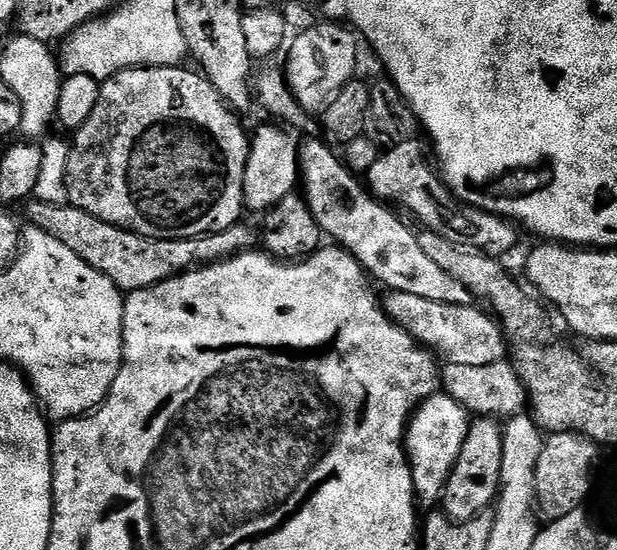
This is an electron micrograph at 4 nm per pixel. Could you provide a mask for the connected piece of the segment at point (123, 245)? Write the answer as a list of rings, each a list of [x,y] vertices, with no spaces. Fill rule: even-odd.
[[[31,201],[26,207],[27,215],[31,218],[30,226],[57,237],[61,245],[73,249],[81,261],[93,265],[97,273],[109,277],[109,281],[113,281],[113,285],[117,285],[124,293],[152,287],[184,271],[206,267],[208,263],[221,263],[232,255],[252,250],[257,243],[256,228],[254,231],[246,227],[243,221],[212,235],[198,235],[188,239],[154,239],[126,231],[117,225],[109,225],[109,221],[101,221],[101,217],[93,217],[93,213],[85,213],[85,209],[77,209],[68,202]]]

